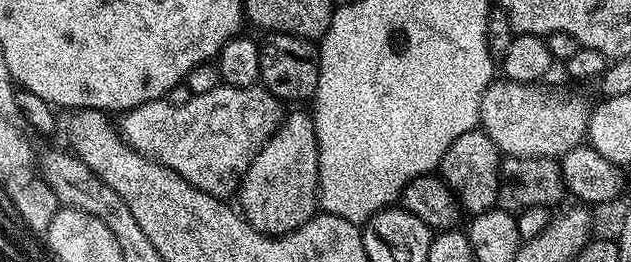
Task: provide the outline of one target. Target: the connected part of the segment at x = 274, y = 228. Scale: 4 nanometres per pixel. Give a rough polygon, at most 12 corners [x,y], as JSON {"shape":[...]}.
{"shape":[[291,109],[253,157],[238,210],[262,235],[319,207],[315,120]]}

